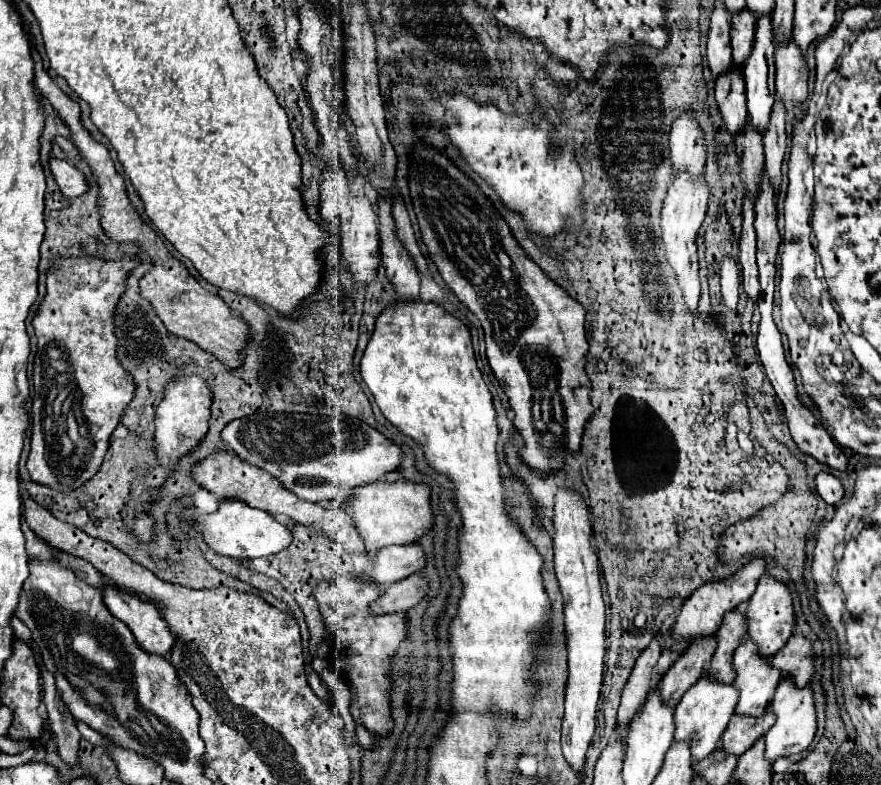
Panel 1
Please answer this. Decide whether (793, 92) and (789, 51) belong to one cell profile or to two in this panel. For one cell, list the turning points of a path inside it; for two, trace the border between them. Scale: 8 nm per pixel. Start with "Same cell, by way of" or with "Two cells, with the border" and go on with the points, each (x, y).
Same cell, by way of (790, 73)

